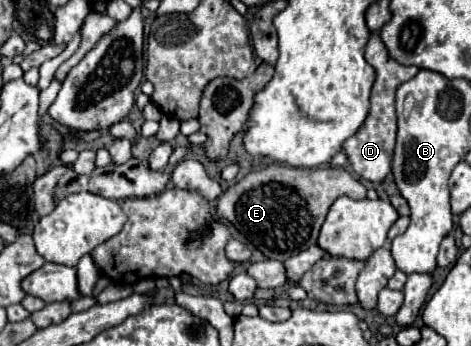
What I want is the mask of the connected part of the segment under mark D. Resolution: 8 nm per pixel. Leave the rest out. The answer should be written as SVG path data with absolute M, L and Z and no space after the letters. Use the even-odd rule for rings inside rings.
M371 35L369 43L367 43L367 49L365 49L365 59L375 69L375 85L373 85L373 93L371 93L371 111L367 115L365 125L359 129L359 133L345 141L343 151L347 153L349 163L353 165L353 171L359 177L377 183L377 181L383 181L387 175L391 175L391 157L393 157L395 133L397 133L395 91L405 81L413 79L419 73L419 69L417 67L405 67L405 65L399 65L397 61L393 61L387 55L387 49L381 43L379 35Z

